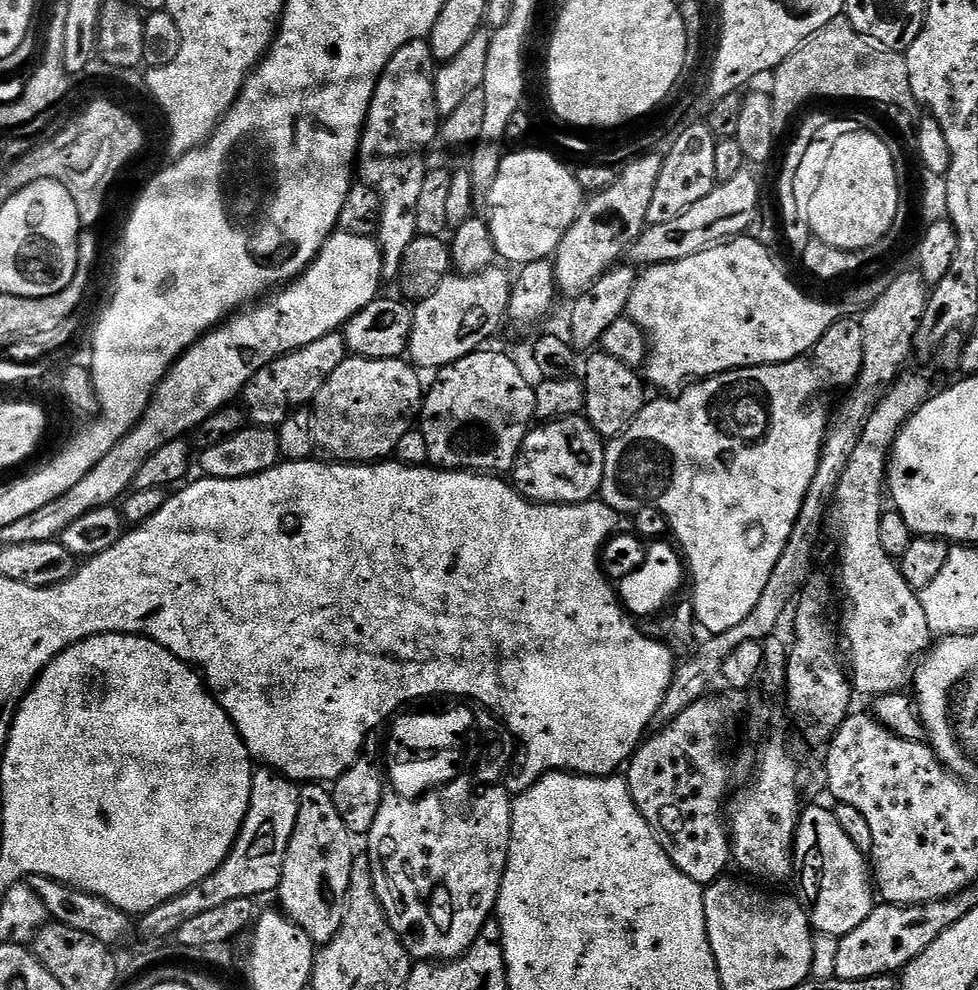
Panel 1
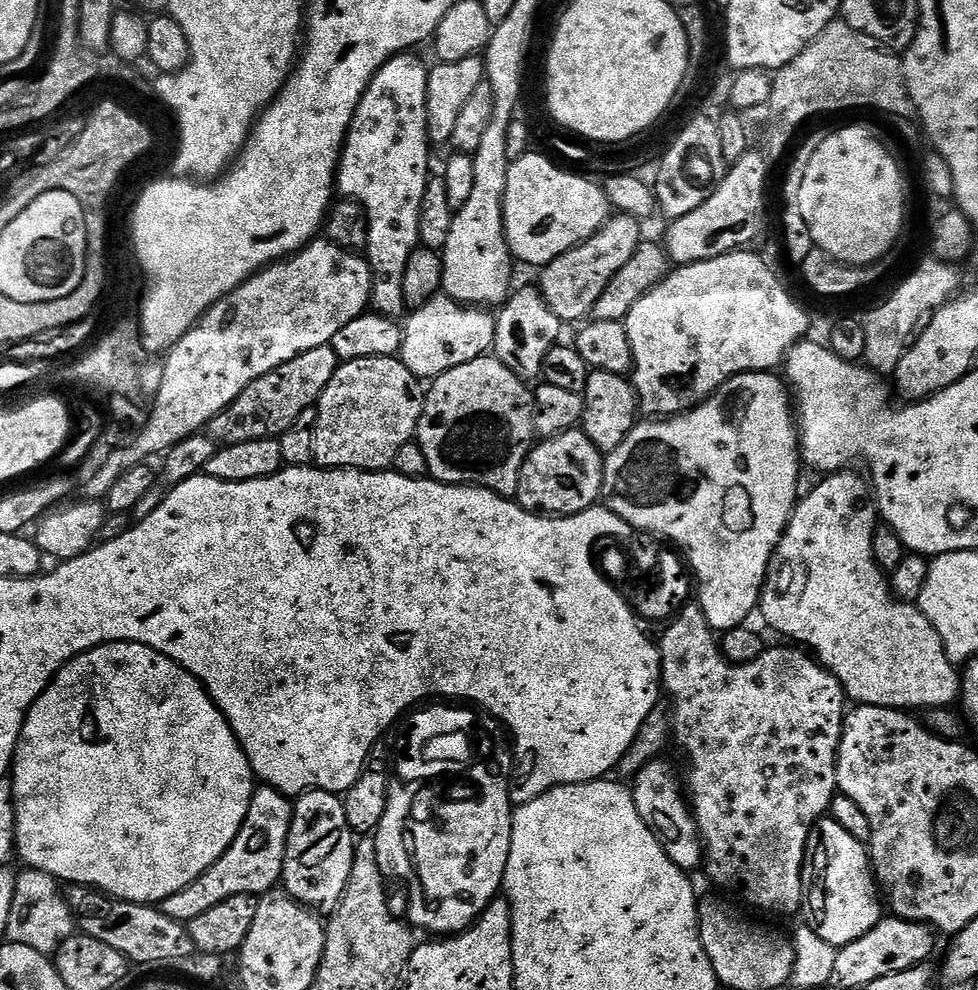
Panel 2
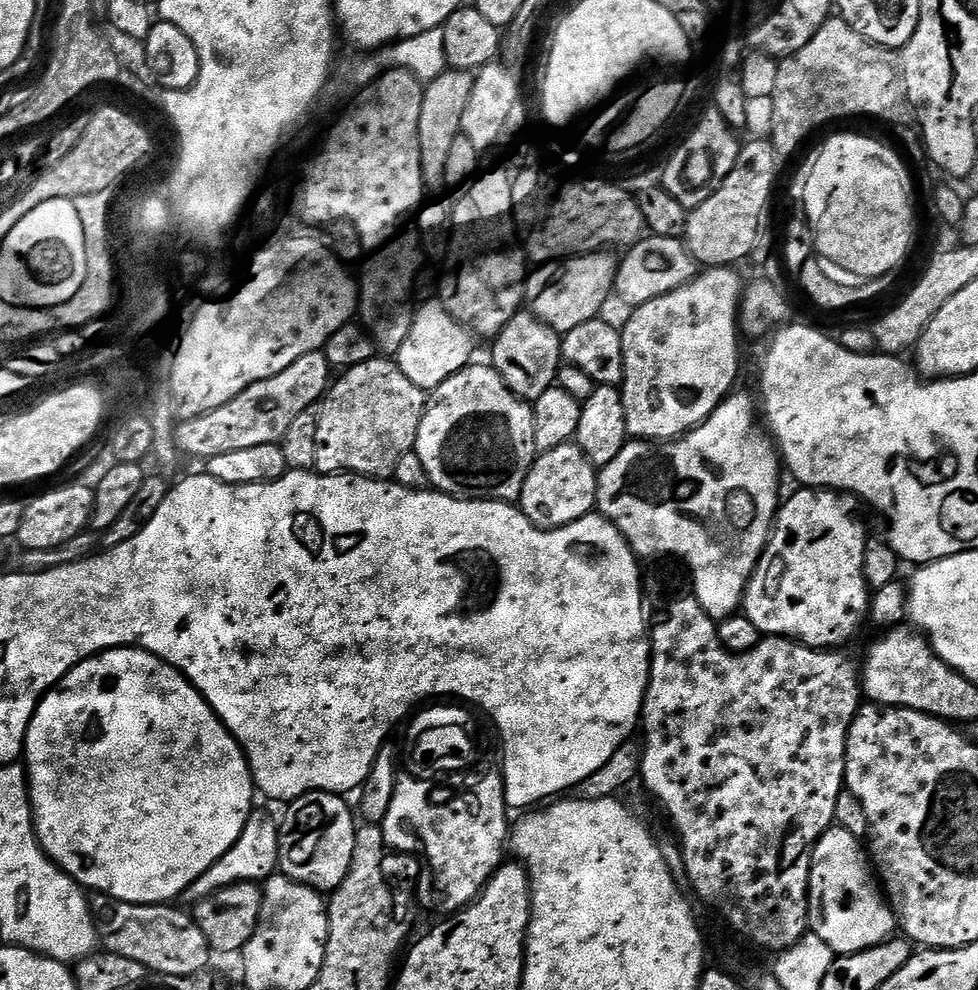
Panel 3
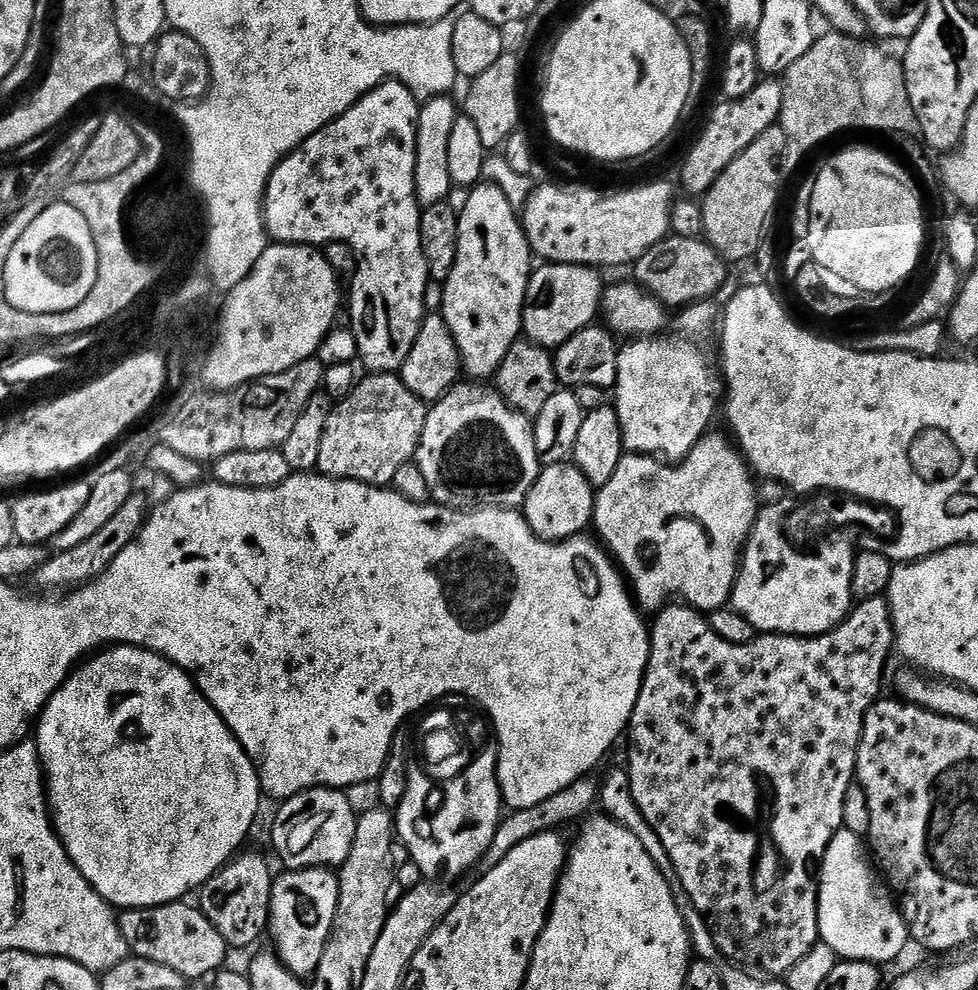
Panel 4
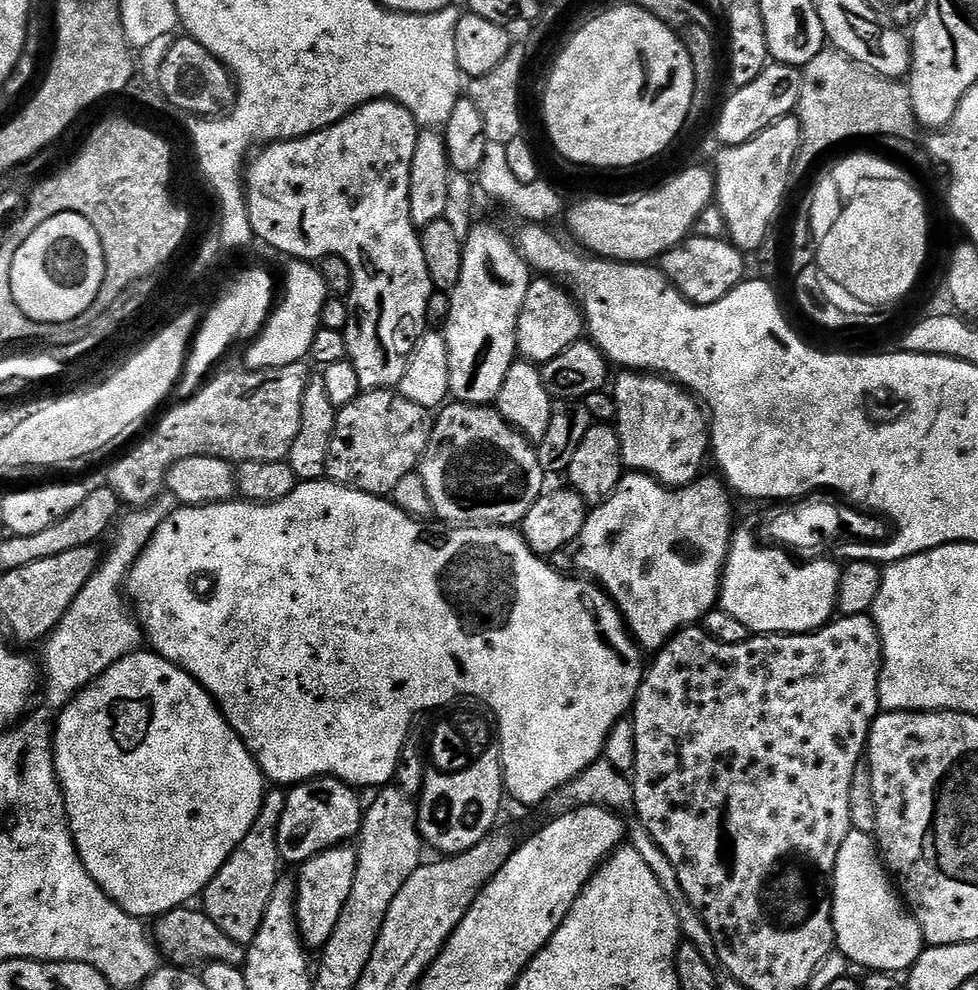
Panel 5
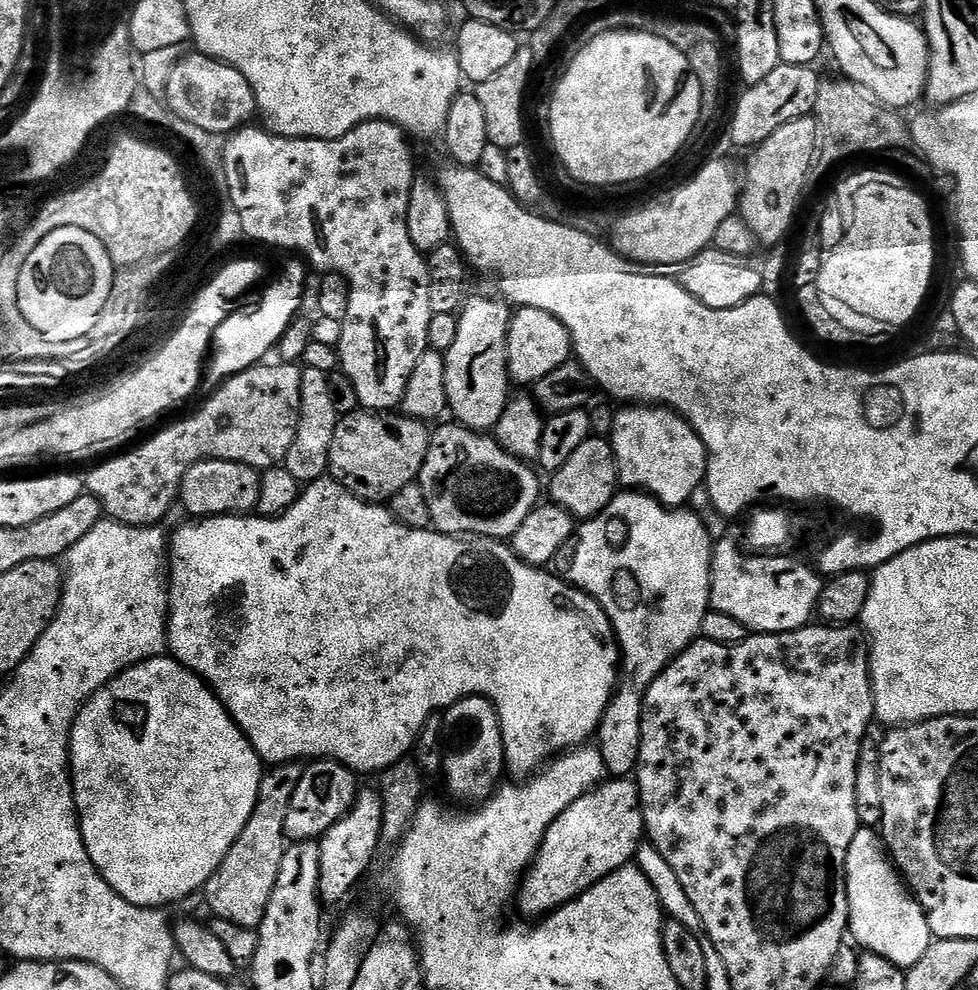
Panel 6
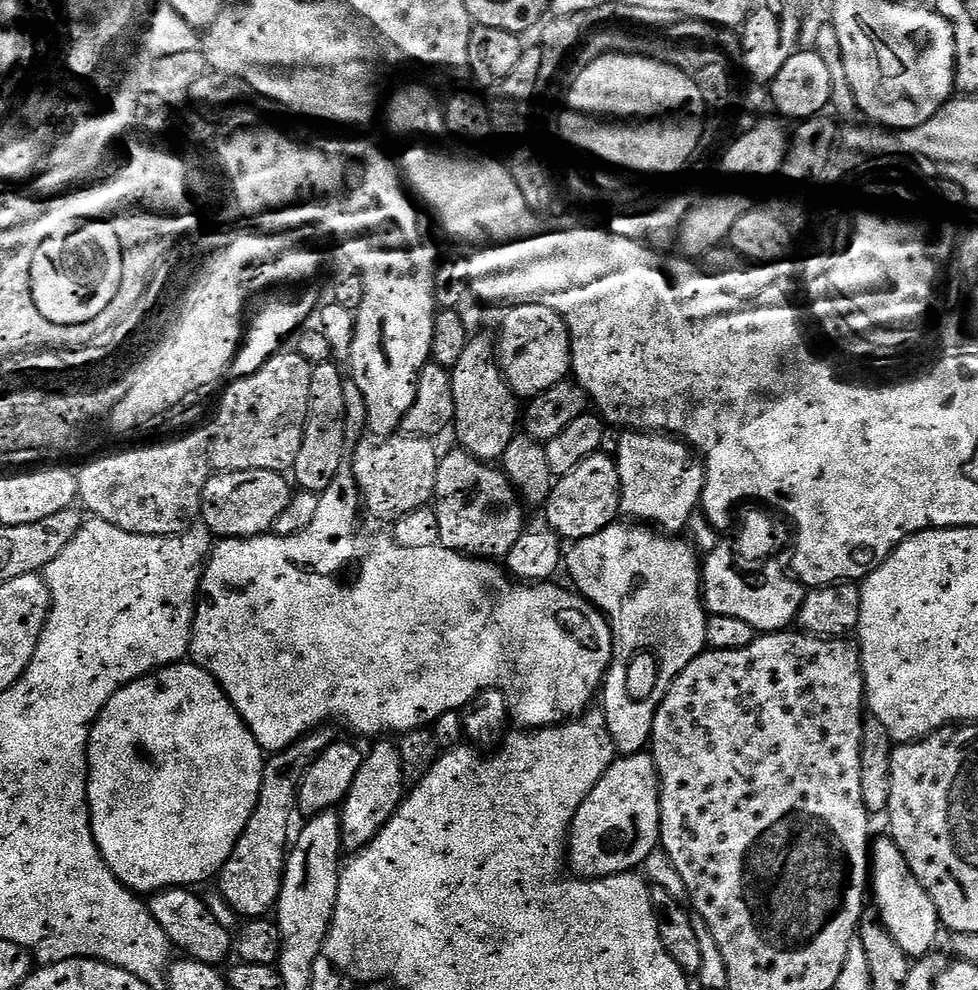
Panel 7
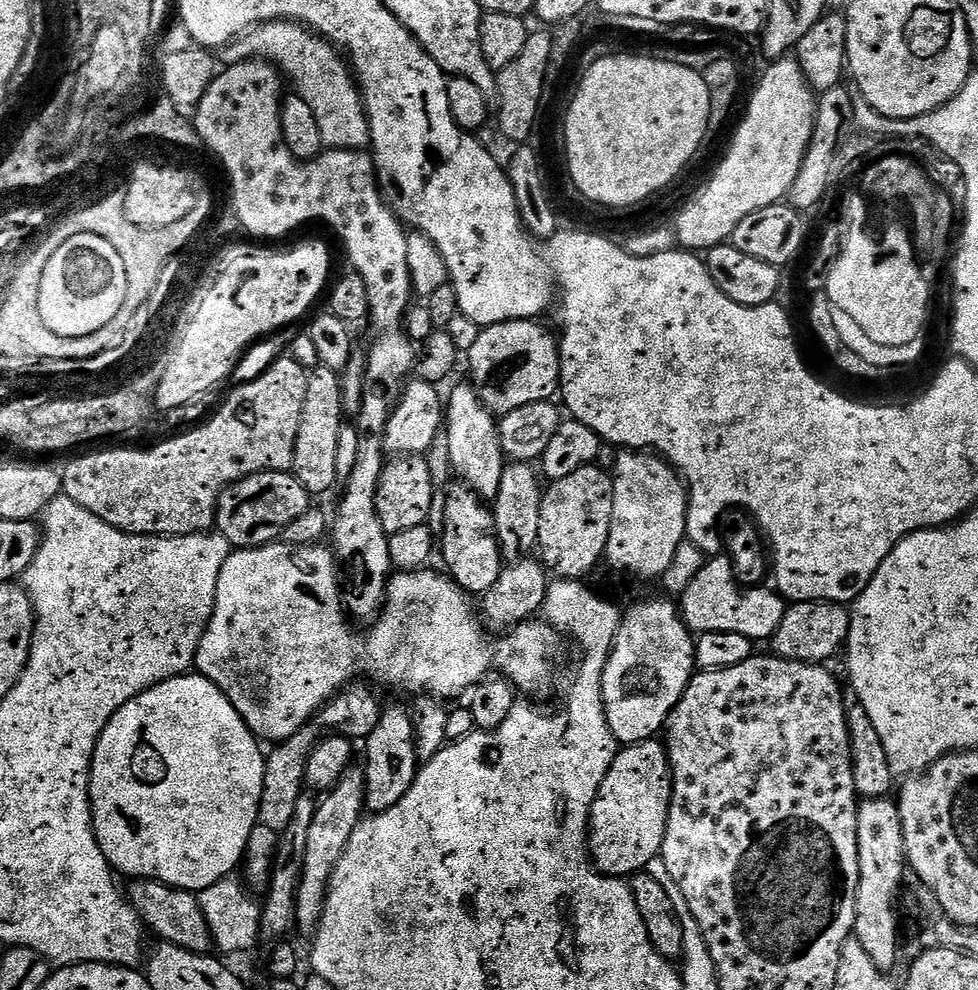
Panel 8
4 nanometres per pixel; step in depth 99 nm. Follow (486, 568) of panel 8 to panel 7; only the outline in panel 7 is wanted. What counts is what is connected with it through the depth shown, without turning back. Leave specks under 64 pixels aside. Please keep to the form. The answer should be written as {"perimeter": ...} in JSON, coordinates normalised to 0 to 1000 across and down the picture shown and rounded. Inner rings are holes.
{"perimeter":[[[464,453],[449,464],[442,504],[449,549],[471,562],[514,567],[538,537],[534,505],[517,478],[474,454]]]}

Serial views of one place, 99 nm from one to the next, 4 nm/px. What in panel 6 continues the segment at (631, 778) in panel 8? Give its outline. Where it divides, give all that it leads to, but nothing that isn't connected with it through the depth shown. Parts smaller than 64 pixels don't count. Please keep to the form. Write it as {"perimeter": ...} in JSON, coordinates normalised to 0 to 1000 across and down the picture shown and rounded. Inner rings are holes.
{"perimeter":[[[626,786],[604,797],[565,830],[556,849],[552,852],[549,867],[545,870],[545,875],[540,879],[532,897],[532,908],[534,907],[537,923],[559,924],[581,910],[591,908],[596,901],[606,897],[611,890],[619,889],[632,878],[643,876],[660,844],[658,820],[654,817],[654,798],[645,787]]]}

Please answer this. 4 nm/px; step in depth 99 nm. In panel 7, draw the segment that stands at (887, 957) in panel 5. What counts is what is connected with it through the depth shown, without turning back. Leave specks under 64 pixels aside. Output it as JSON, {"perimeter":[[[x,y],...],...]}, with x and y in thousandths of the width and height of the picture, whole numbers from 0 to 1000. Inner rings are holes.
{"perimeter":[[[904,846],[897,854],[896,852],[890,859],[890,905],[896,908],[896,917],[900,920],[898,926],[905,942],[910,946],[912,953],[924,962],[929,968],[945,968],[949,961],[957,954],[957,944],[963,941],[961,927],[957,923],[957,916],[951,907],[945,901],[937,889],[934,889],[927,873],[924,871],[924,865],[917,859],[916,852],[910,846]]]}

